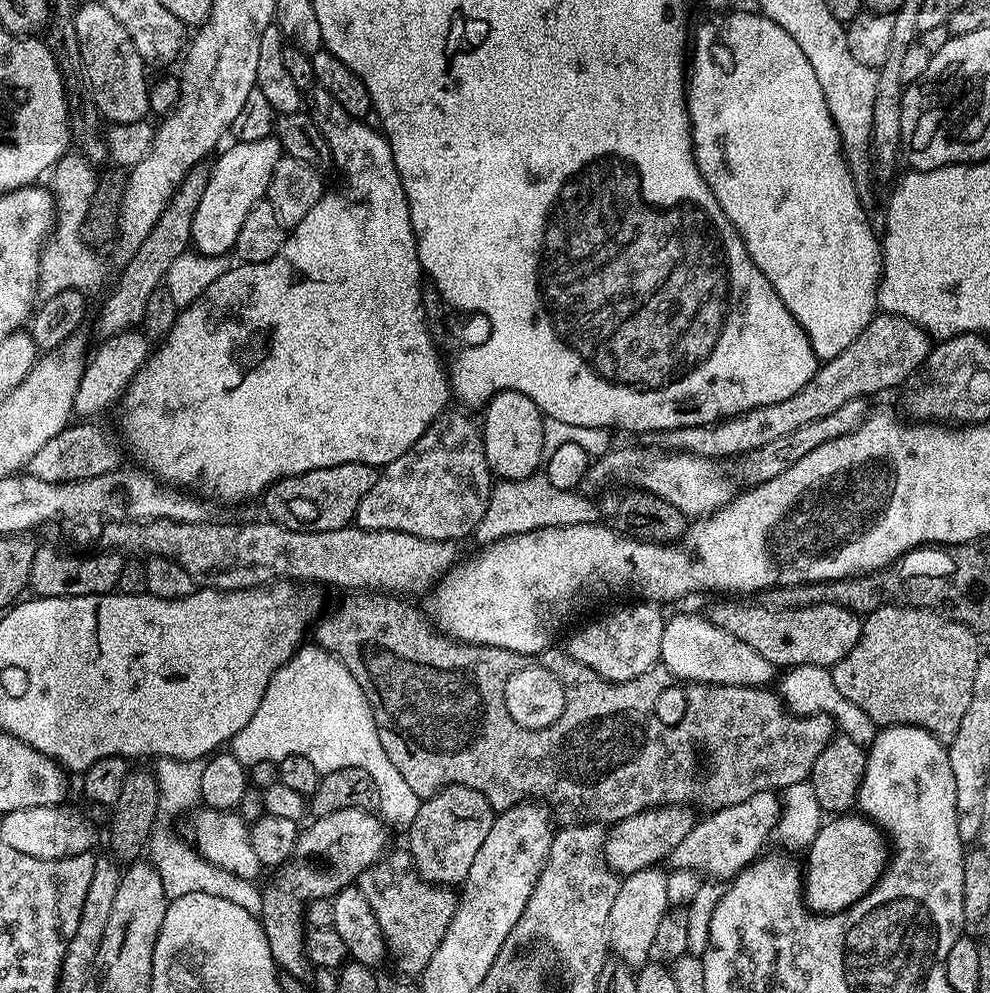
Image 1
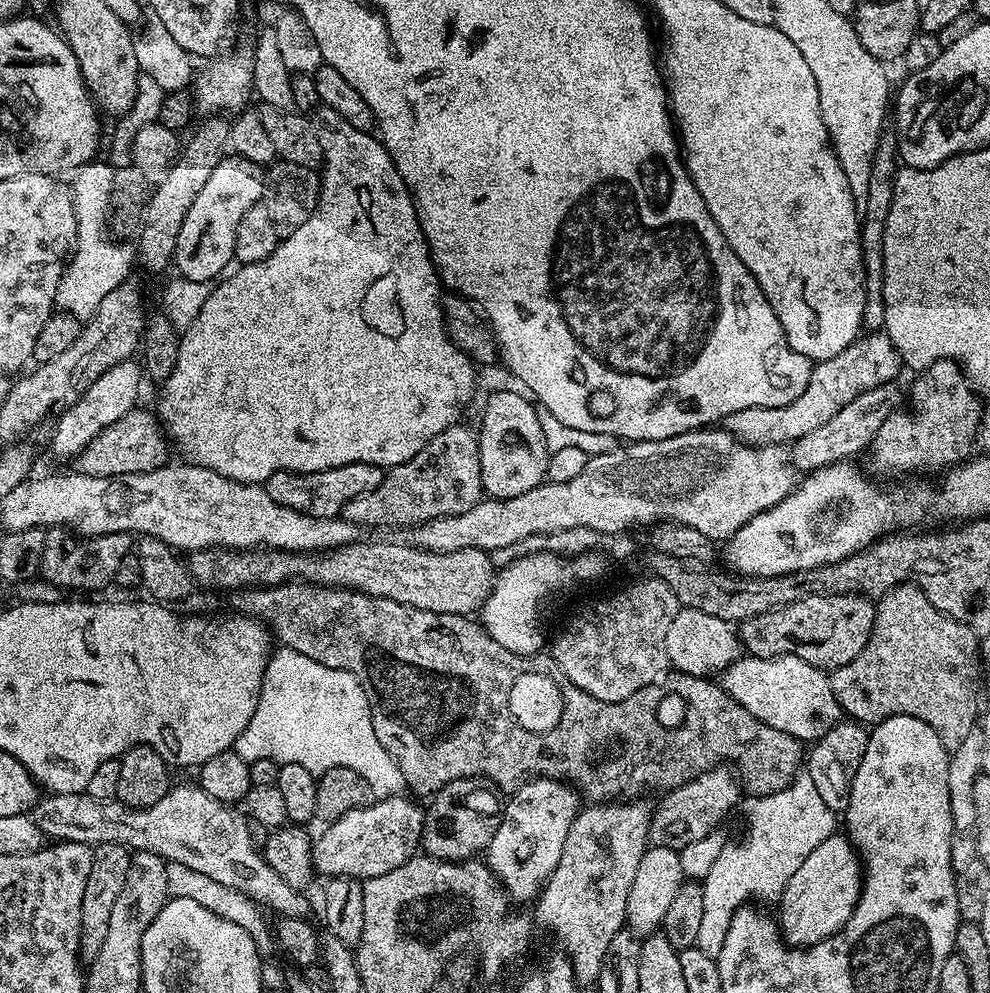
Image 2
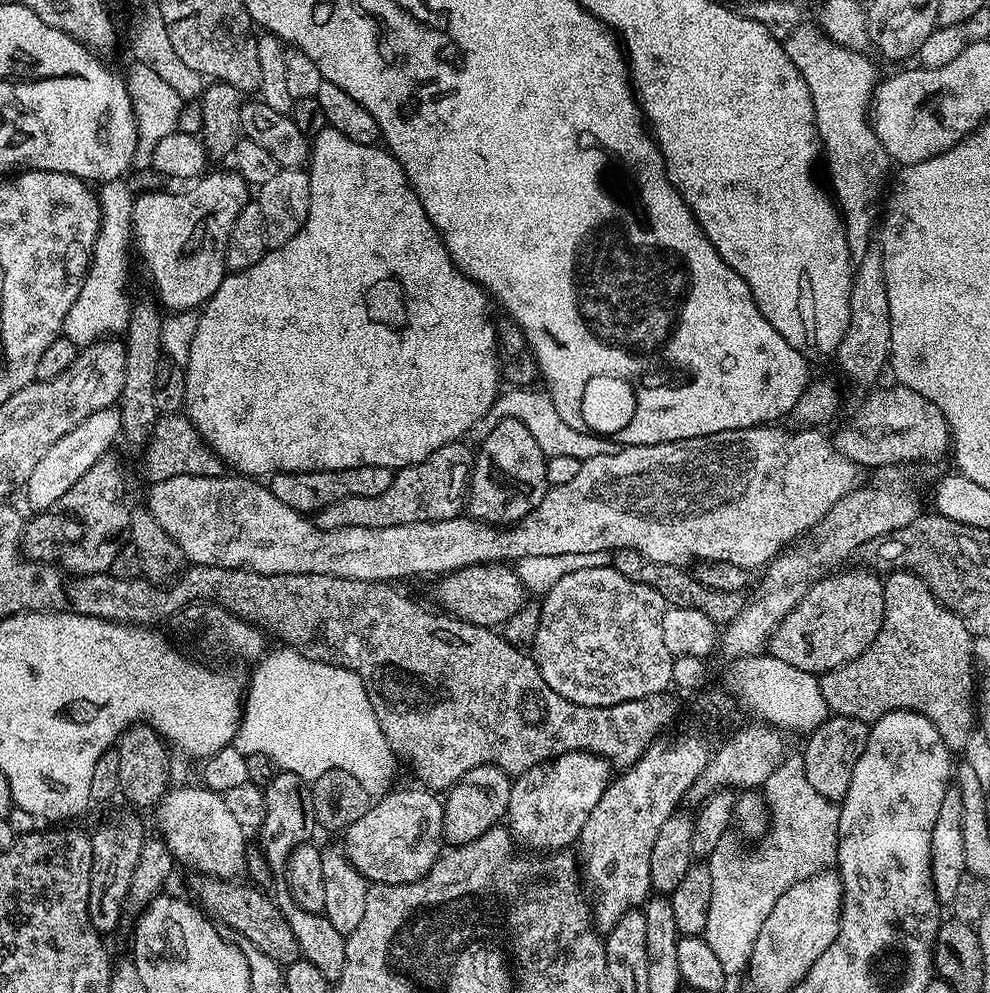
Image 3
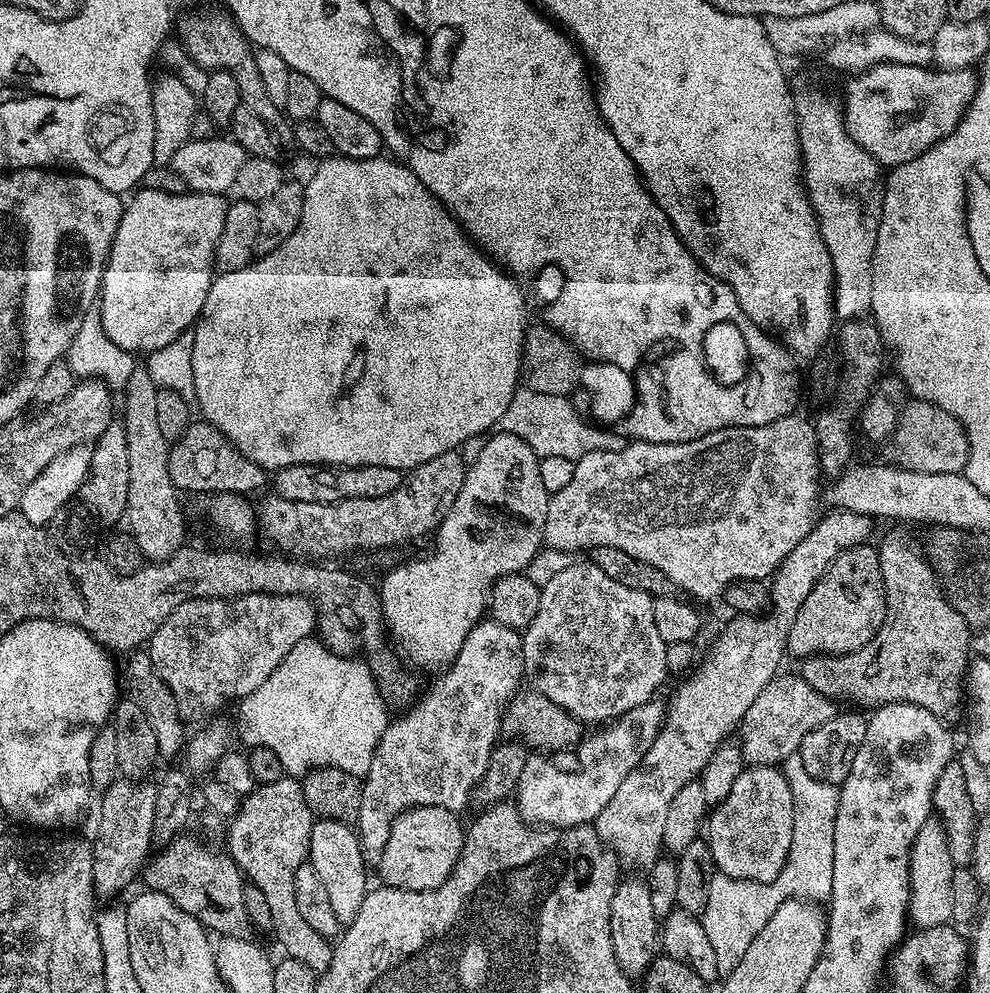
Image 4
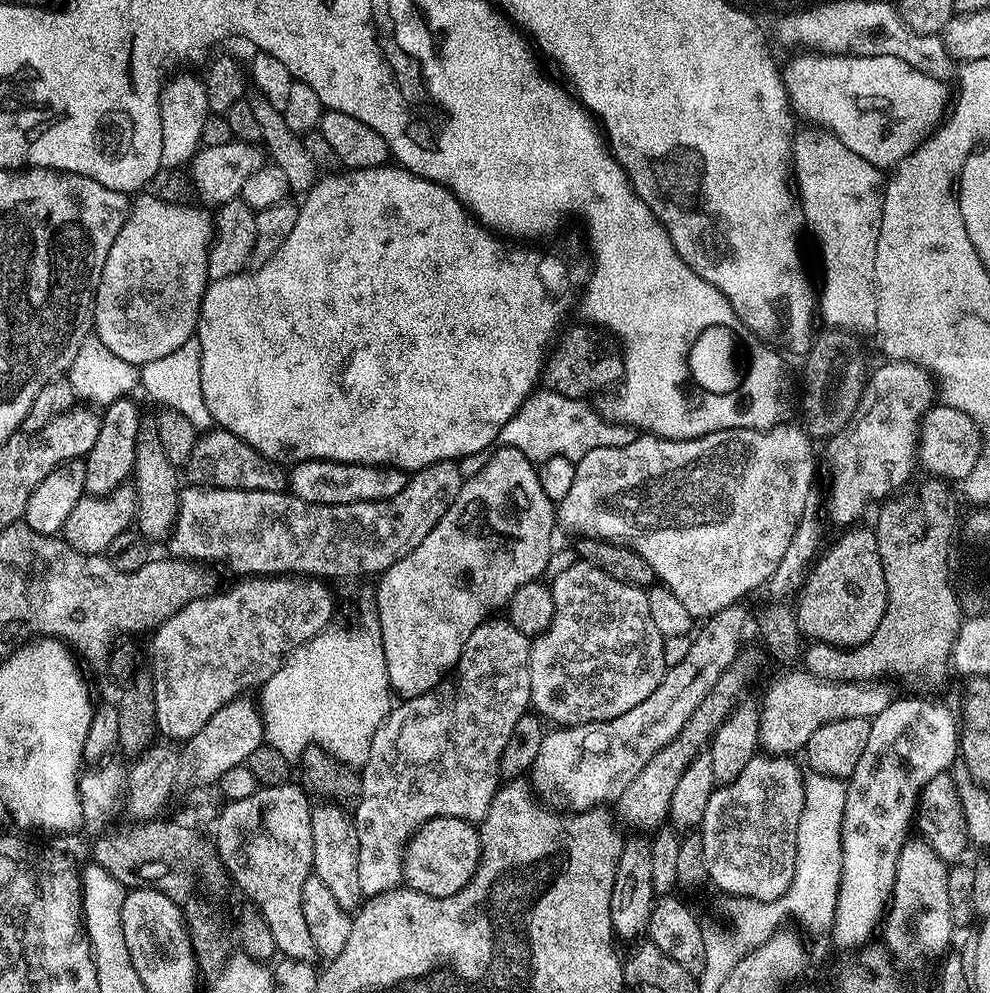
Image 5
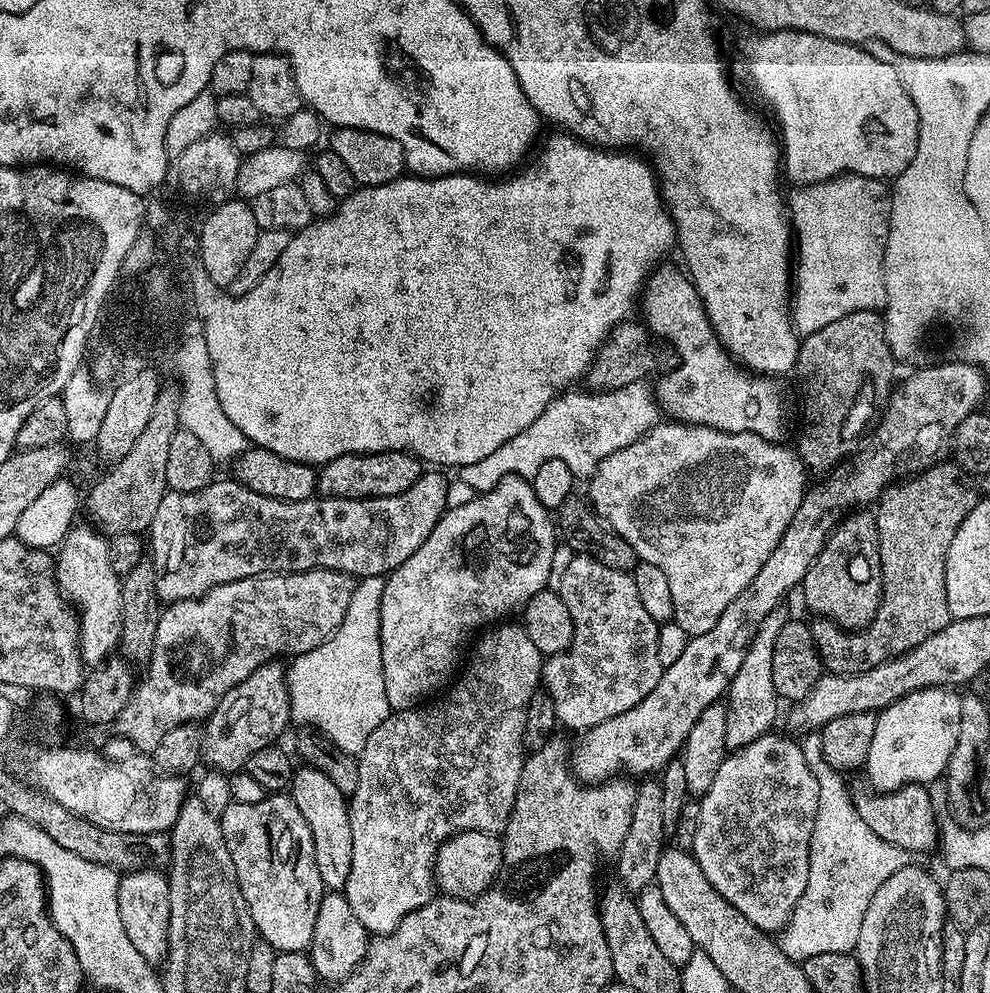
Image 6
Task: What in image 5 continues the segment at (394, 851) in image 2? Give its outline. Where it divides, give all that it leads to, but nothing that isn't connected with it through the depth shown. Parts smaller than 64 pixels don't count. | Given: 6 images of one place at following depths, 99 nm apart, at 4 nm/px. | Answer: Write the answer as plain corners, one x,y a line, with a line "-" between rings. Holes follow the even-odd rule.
439,816
426,823
412,837
404,852
403,883
416,892
434,898
458,894
480,864
480,834
477,825
462,818

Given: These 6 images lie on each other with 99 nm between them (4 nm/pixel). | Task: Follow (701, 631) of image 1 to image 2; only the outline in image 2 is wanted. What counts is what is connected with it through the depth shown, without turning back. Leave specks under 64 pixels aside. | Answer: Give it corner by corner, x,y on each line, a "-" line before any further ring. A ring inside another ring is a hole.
681,607
670,622
670,630
666,630
666,654
677,673
712,678
741,658
742,645
737,629
729,621
714,614
702,614
702,610

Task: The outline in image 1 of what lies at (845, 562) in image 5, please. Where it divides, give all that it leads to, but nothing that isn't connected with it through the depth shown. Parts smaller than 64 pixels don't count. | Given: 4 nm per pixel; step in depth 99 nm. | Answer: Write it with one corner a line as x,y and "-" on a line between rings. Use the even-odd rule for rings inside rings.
720,598
706,611
706,619
714,626
734,634
772,664
789,670
799,664
831,669
854,646
860,637
862,620
857,613
842,606
815,604
805,608
766,608
763,603
739,604
736,598

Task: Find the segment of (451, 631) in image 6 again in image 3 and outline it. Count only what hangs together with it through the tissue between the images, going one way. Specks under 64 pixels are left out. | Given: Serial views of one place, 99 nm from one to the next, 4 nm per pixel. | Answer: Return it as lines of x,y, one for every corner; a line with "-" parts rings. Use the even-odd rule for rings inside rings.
500,420
486,439
479,441
472,478
468,481
466,512
485,524
511,526
525,520
549,490
546,457
534,442
534,434
517,420
-
480,448
480,452
479,452

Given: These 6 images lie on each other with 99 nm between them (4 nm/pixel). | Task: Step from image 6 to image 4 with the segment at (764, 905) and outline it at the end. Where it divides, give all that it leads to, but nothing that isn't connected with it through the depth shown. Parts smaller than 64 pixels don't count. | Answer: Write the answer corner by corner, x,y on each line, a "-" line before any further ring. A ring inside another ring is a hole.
776,766
745,767
730,794
711,809
706,820
706,839
710,854
714,854
717,873
734,880
752,880
756,884
776,880
790,854
790,838
794,838
794,798
790,794
790,782
786,782
783,771

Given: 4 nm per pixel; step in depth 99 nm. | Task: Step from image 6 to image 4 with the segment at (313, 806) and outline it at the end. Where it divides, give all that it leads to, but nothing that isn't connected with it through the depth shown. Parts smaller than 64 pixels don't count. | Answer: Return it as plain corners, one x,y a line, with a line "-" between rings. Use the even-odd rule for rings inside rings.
317,819
312,825
307,863
312,864
317,871
318,878
321,879
322,886
330,897
338,922
346,926
351,920
358,918
358,910
362,910
362,902
370,891
370,883
368,884
370,868
360,849
357,829
343,820

